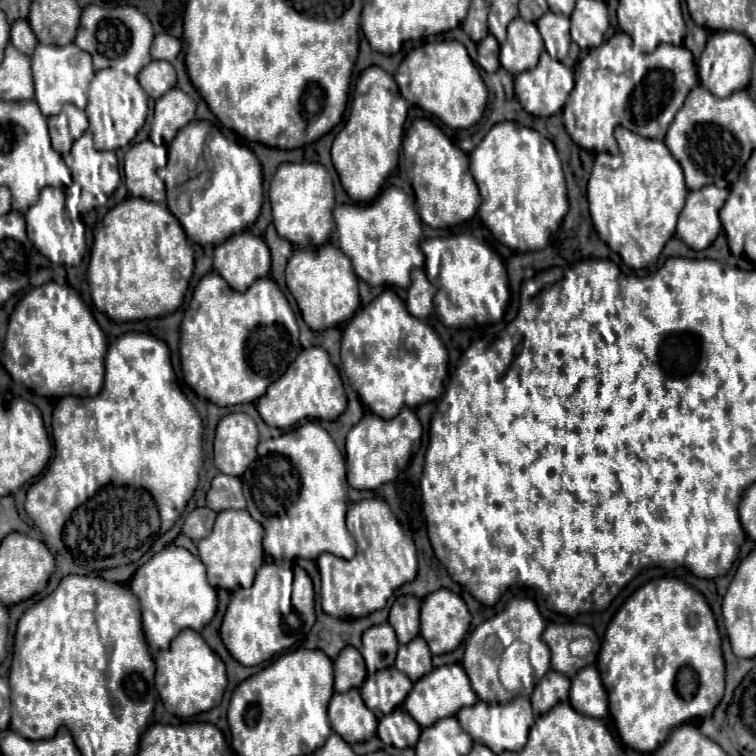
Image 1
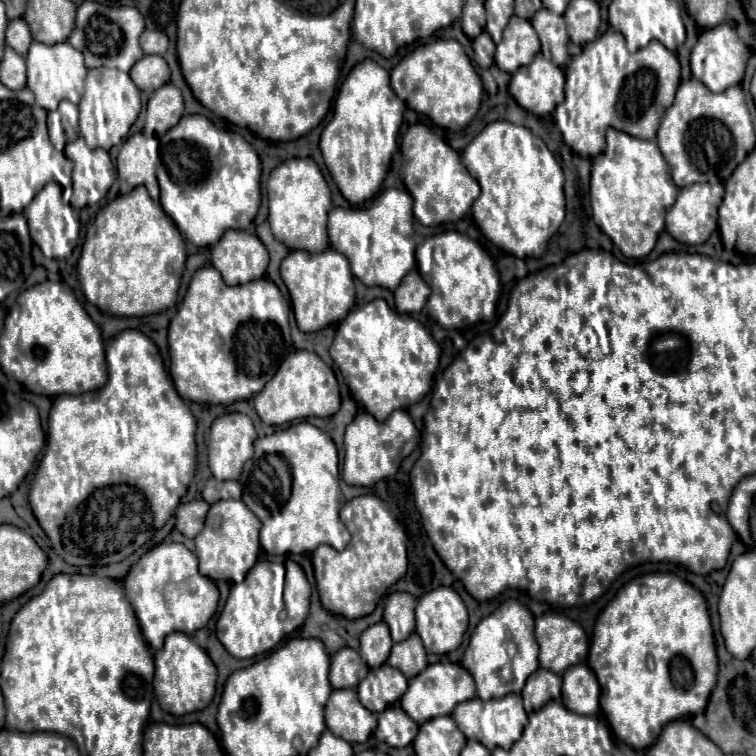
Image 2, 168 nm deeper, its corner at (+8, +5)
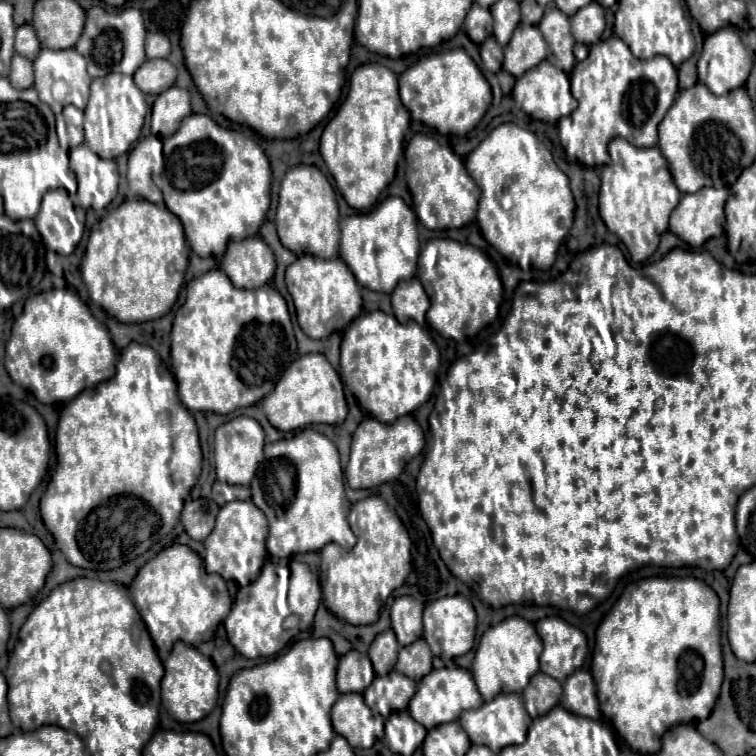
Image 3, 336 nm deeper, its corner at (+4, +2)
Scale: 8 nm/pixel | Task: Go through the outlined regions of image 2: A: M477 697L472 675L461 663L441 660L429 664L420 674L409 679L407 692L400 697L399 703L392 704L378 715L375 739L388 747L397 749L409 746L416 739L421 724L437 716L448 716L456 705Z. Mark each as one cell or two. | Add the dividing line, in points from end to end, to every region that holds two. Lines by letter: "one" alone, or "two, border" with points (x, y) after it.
A: two, border (400, 703), (400, 706), (419, 725)

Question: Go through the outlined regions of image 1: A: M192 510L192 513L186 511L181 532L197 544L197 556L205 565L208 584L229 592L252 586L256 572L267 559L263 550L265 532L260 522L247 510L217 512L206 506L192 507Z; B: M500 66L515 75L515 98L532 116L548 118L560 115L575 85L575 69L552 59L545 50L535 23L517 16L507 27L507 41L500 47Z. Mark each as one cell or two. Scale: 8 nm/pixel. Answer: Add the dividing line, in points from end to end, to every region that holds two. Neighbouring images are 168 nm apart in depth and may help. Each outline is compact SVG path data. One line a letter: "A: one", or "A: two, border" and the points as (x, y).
A: two, border (217, 512), (211, 530), (197, 543)
B: two, border (544, 49), (539, 54), (534, 66), (518, 72), (515, 76)

